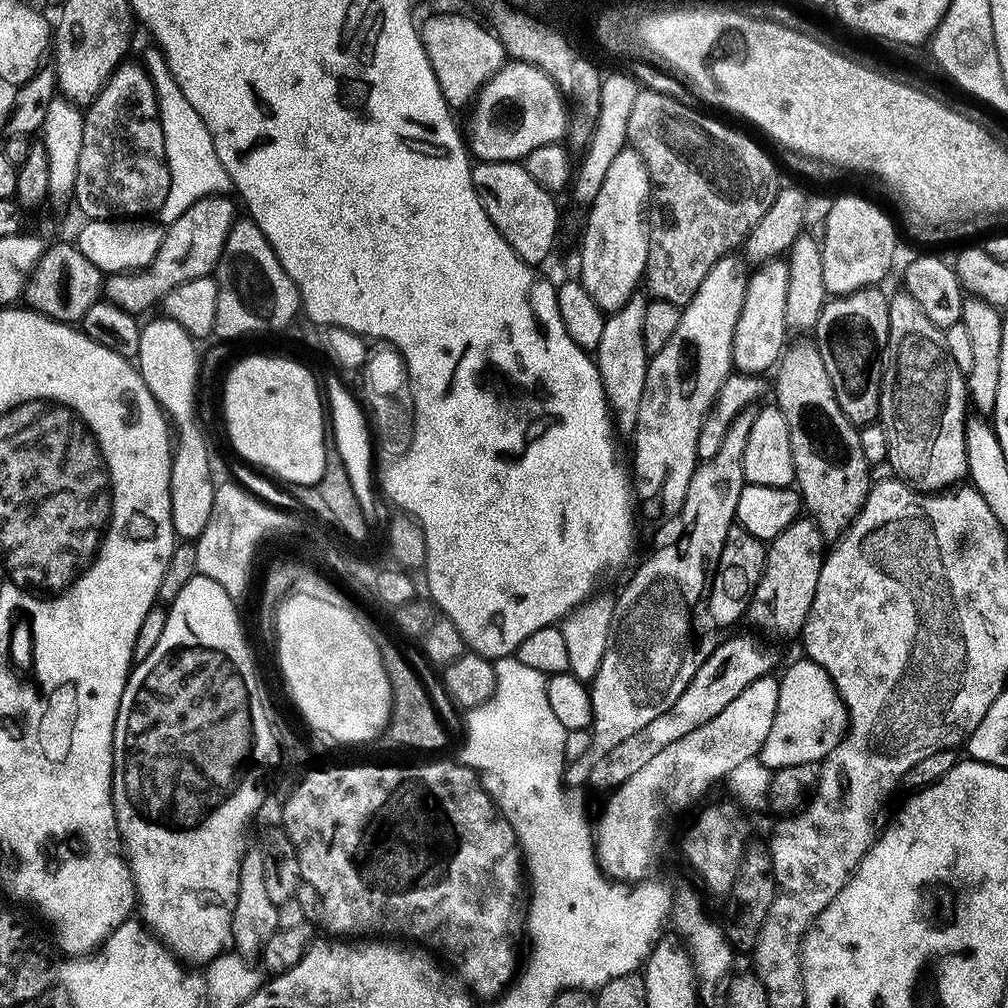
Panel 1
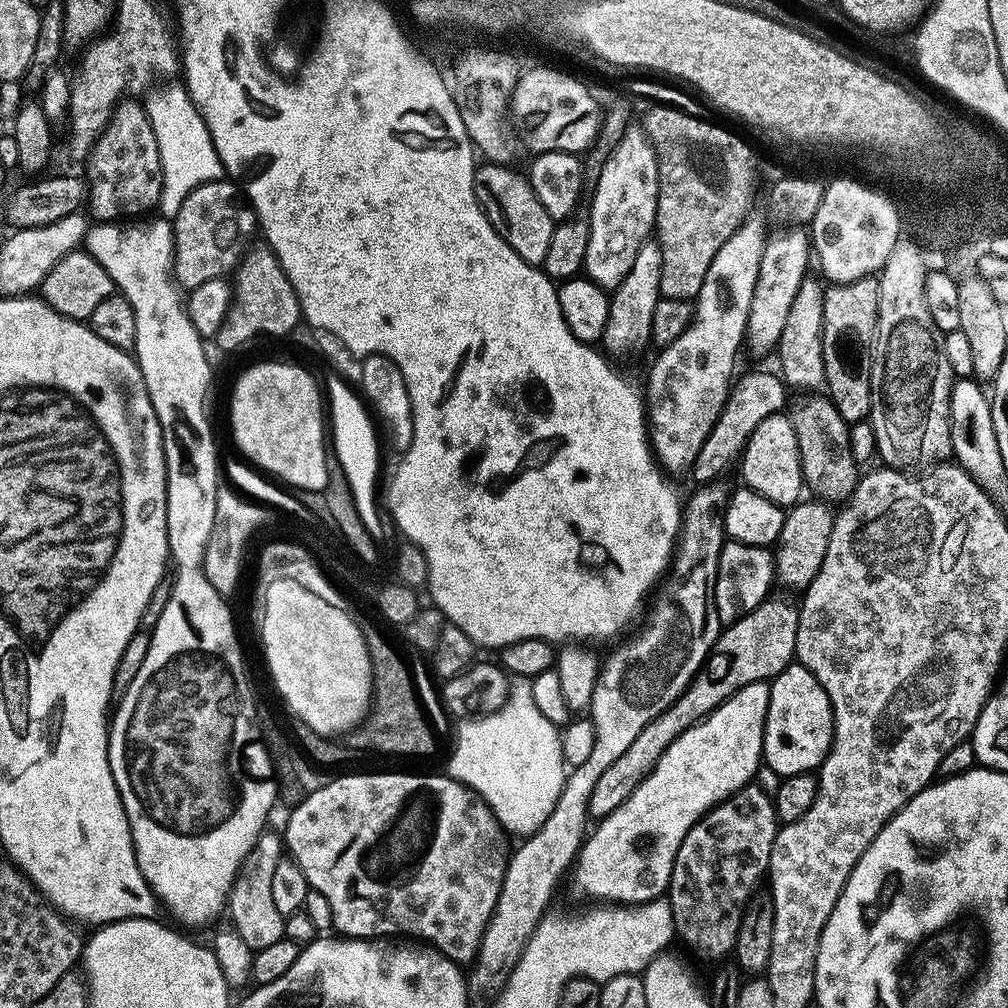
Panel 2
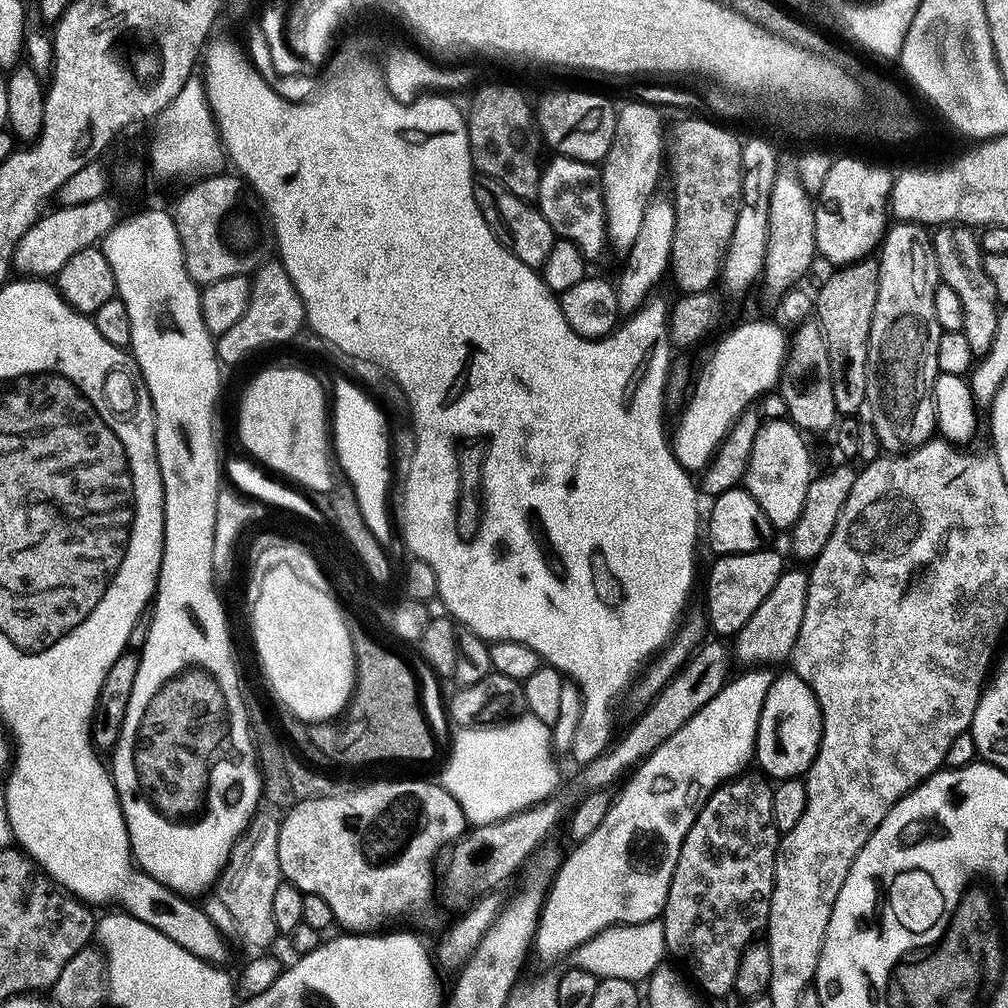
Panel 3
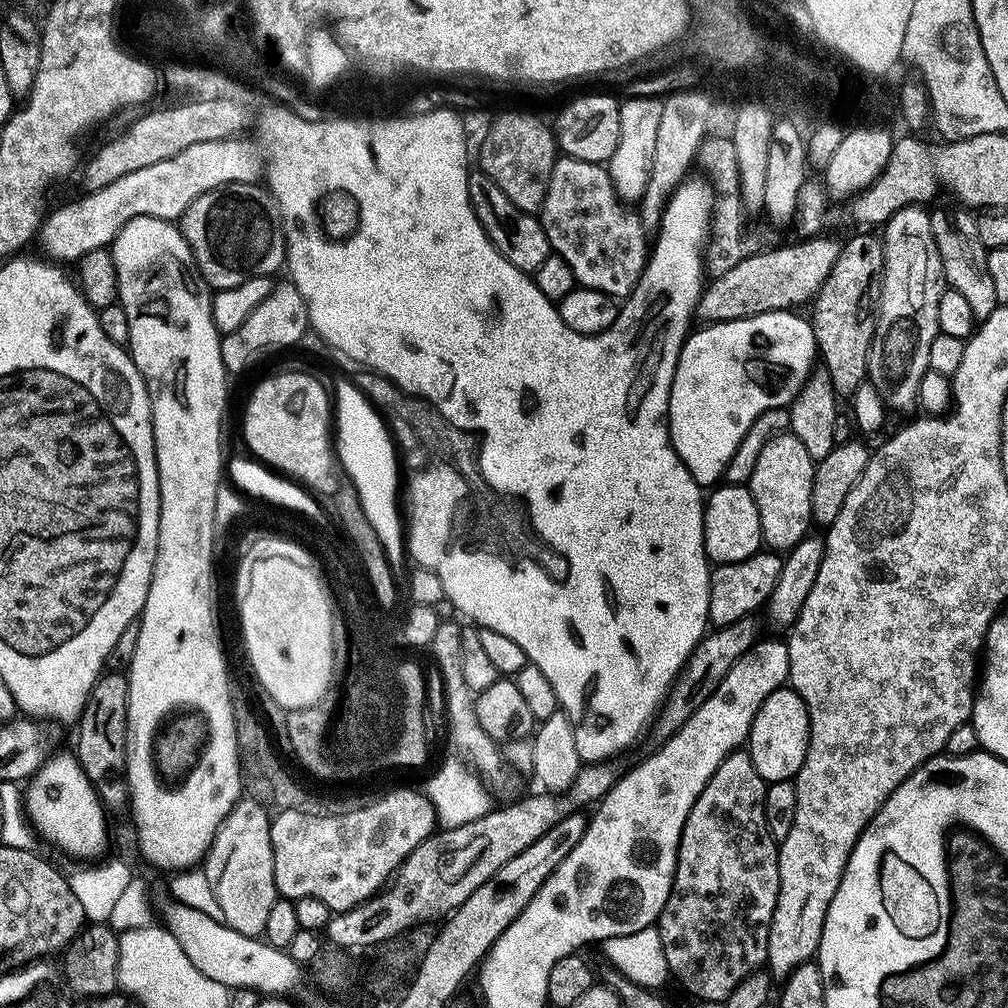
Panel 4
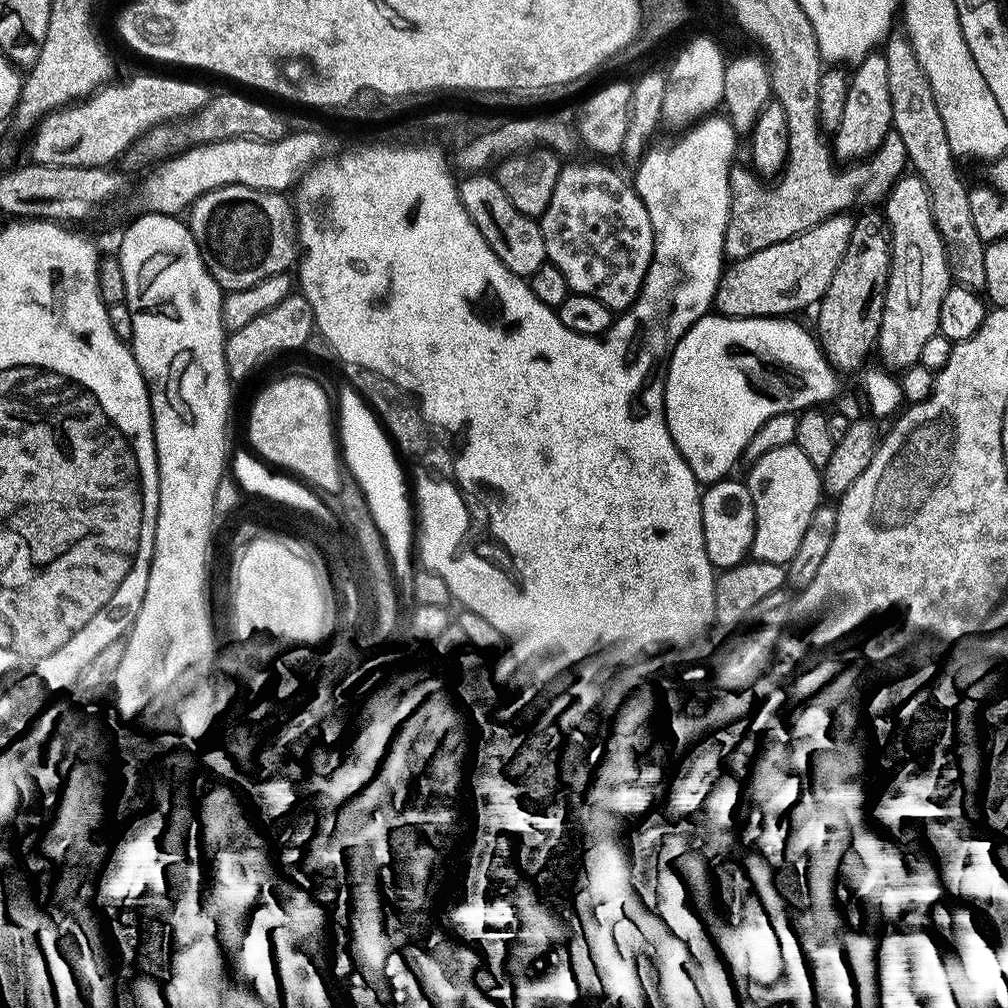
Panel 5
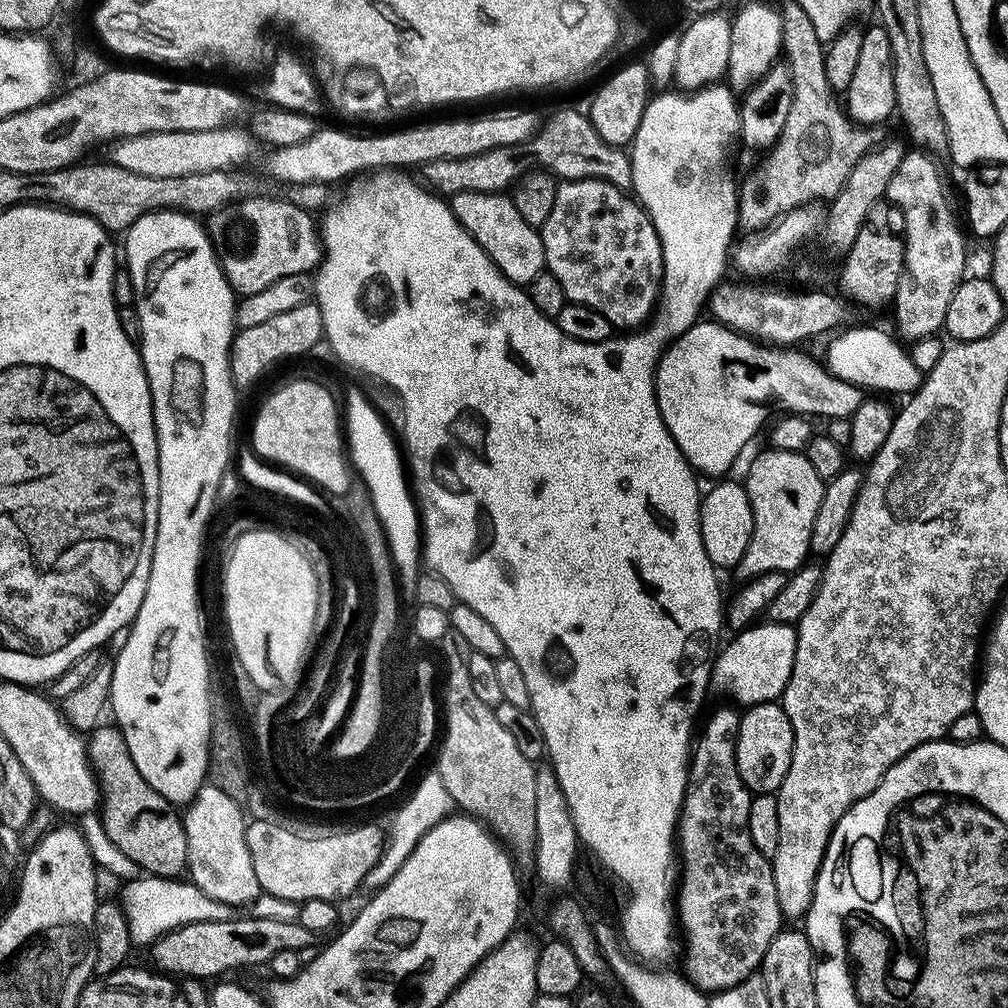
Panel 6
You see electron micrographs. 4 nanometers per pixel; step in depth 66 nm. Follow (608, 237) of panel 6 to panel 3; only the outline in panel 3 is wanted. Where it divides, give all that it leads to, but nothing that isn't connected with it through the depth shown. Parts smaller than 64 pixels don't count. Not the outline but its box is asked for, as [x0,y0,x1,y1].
[538,156,609,262]

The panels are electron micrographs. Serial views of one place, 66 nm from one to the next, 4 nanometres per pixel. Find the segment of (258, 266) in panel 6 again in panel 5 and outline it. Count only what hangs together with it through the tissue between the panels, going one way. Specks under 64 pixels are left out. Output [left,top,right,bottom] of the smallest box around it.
[190,186,298,293]

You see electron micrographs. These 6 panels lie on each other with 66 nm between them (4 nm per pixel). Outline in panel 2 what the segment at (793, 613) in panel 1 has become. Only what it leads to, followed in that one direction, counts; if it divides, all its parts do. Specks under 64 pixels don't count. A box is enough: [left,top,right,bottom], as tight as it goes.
[776,498,837,590]

